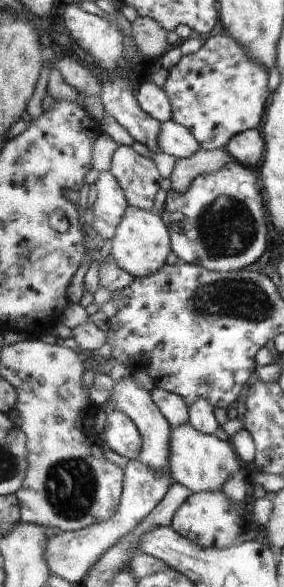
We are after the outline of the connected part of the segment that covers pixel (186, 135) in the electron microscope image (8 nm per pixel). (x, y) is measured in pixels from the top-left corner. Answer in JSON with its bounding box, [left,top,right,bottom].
[157,120,200,159]

